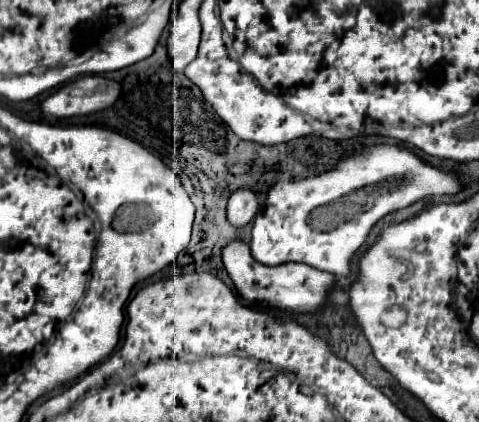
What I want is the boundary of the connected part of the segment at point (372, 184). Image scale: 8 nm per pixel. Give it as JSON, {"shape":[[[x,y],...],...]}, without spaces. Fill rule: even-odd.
{"shape":[[[374,145],[360,155],[342,159],[334,171],[320,173],[300,181],[280,181],[268,191],[268,199],[252,225],[252,257],[264,265],[280,265],[288,261],[306,263],[320,271],[328,271],[346,277],[350,271],[352,255],[364,245],[370,229],[390,211],[402,209],[426,195],[452,195],[460,191],[460,183],[454,173],[444,173],[404,147]]]}

